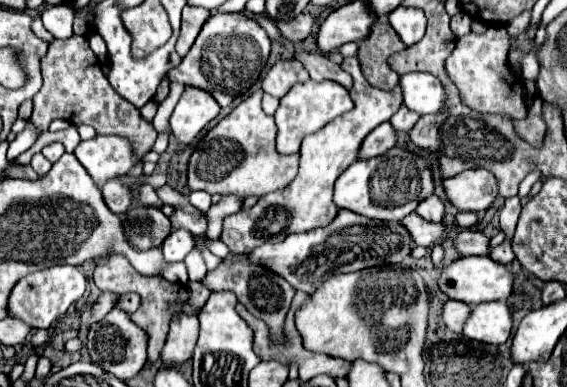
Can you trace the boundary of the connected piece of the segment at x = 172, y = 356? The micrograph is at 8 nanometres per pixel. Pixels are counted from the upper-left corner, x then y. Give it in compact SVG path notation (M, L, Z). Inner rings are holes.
M178 314L170 322L170 332L166 344L162 348L162 364L164 366L182 366L192 358L194 346L198 340L198 318Z

